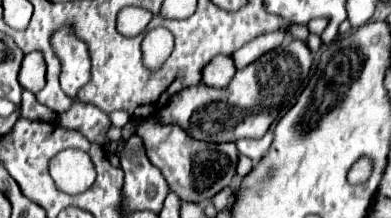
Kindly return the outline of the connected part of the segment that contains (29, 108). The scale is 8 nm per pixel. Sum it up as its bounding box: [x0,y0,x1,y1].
[22,90,56,122]

